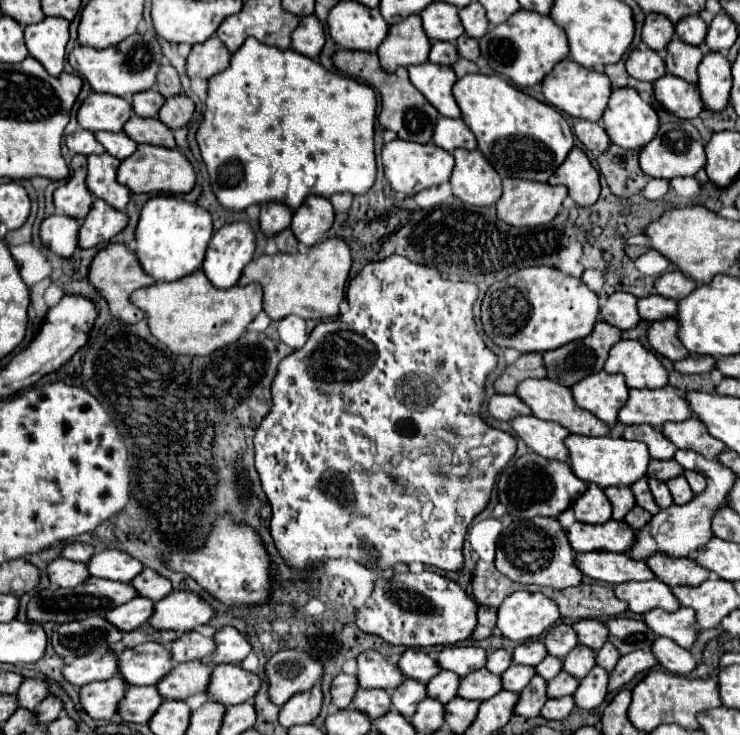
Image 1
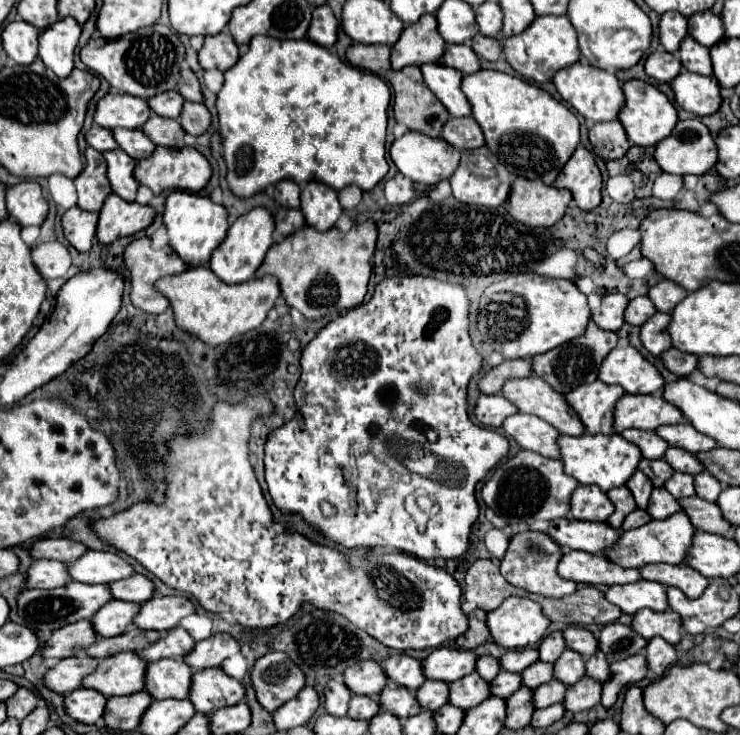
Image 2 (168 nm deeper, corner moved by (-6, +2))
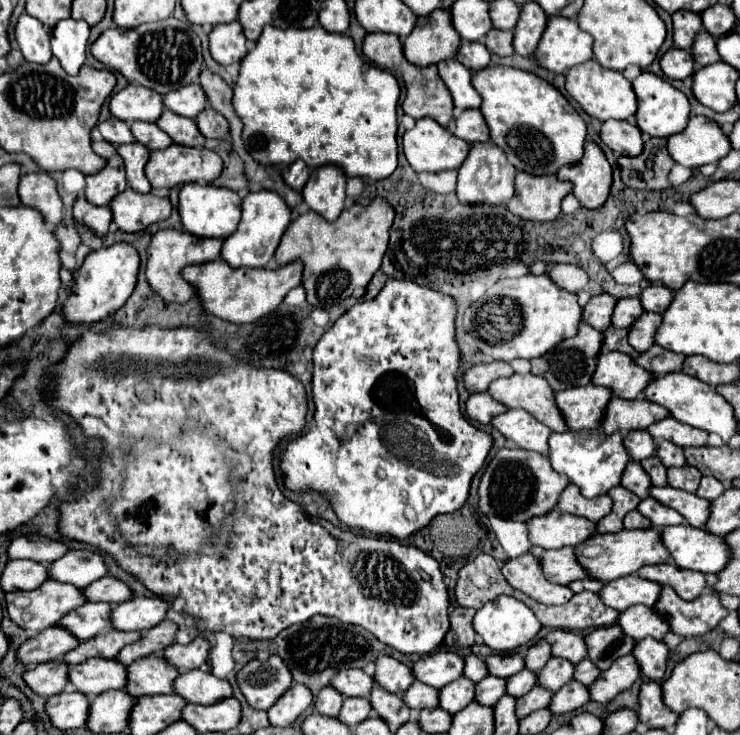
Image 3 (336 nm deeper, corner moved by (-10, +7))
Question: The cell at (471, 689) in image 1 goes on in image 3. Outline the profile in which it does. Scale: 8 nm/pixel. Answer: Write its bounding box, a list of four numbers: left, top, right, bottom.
[438,678,474,714]

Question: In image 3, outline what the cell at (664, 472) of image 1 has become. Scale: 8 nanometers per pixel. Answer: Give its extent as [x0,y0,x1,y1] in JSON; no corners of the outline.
[640,456,666,486]

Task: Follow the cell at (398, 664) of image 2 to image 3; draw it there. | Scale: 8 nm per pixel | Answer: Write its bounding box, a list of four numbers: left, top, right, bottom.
[372,656,414,694]

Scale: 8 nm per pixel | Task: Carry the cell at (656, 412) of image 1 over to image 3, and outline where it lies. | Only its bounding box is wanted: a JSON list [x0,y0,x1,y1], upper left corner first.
[602,398,670,434]

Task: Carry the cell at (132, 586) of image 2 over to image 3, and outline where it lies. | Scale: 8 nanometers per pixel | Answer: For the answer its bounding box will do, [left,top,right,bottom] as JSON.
[82,576,132,604]

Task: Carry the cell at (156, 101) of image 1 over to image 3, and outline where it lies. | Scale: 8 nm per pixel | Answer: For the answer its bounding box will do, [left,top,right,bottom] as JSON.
[164,84,206,118]

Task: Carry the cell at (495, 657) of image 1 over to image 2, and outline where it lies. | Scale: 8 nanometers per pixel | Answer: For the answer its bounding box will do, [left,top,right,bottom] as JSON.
[476,657,500,681]

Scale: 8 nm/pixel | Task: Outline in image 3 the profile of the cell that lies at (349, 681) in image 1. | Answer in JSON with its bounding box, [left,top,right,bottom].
[314,686,344,718]

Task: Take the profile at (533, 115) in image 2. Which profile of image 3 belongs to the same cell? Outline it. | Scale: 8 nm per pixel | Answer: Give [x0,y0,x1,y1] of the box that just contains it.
[472,66,586,174]

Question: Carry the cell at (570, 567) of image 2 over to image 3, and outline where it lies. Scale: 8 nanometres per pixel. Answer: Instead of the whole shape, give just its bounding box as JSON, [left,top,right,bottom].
[540,546,586,584]

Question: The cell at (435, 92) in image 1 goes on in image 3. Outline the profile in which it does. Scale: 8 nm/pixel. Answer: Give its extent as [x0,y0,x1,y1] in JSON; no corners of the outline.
[438,60,482,110]

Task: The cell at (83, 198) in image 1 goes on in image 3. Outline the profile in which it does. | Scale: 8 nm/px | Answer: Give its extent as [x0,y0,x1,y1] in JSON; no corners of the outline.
[86,140,126,206]

